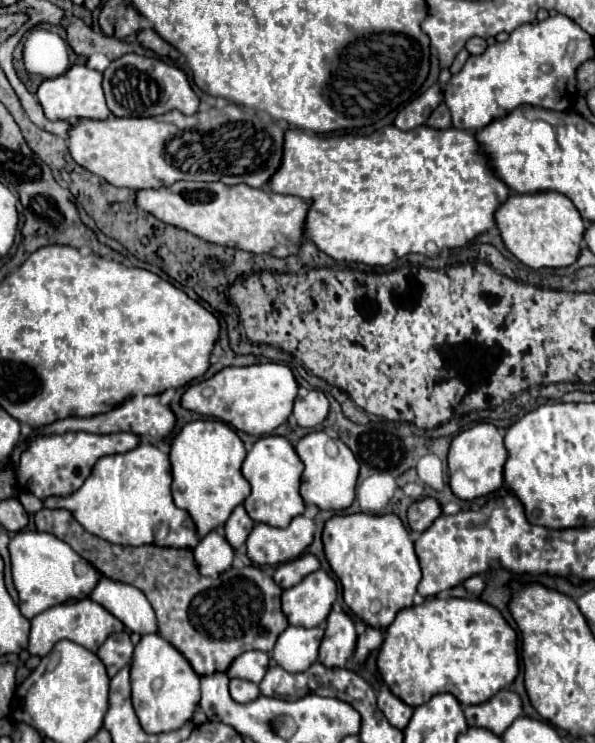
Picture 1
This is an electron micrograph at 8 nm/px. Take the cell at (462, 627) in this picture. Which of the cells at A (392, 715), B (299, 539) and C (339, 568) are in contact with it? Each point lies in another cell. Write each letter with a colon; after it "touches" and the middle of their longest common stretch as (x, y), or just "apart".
A: touches (399, 697)
B: apart
C: touches (397, 613)

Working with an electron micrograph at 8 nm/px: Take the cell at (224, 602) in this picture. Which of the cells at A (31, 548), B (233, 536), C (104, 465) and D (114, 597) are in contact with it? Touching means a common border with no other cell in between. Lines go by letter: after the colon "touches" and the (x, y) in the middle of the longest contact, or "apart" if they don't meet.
A: touches (72, 548)
B: apart
C: touches (110, 541)
D: touches (137, 589)

